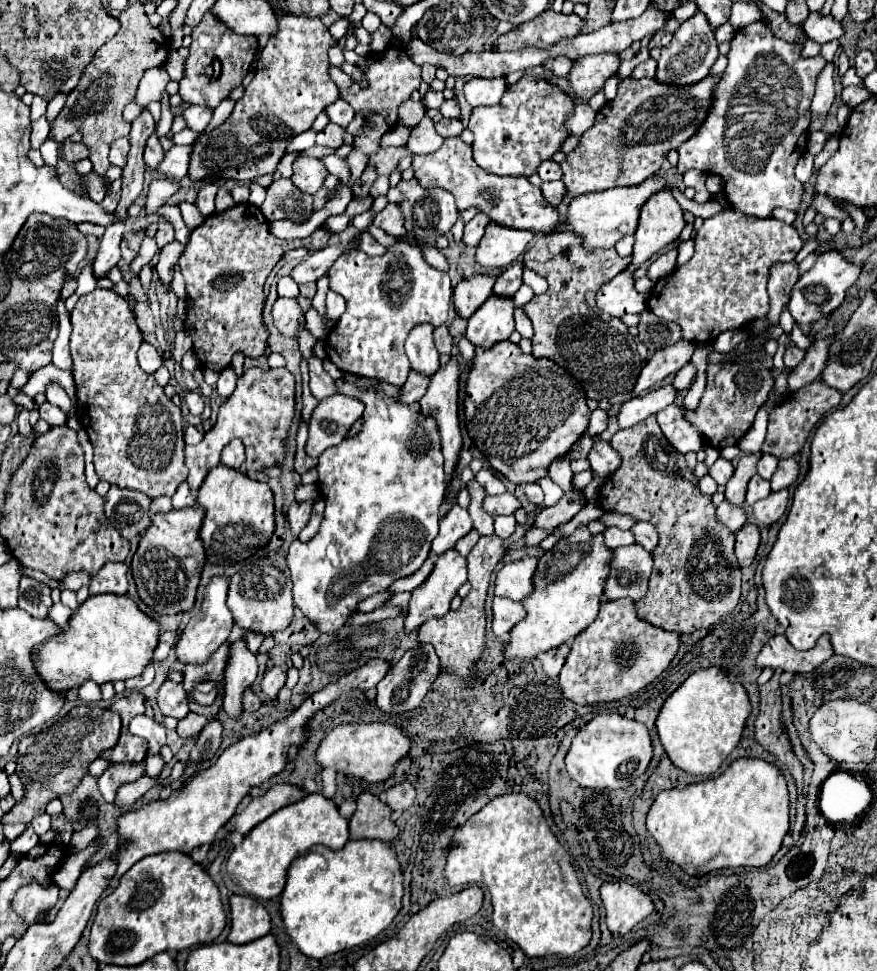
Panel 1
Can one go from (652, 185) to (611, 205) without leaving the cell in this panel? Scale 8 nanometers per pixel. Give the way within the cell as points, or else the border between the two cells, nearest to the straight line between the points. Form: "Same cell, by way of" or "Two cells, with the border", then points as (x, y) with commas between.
Same cell, by way of (631, 199)

